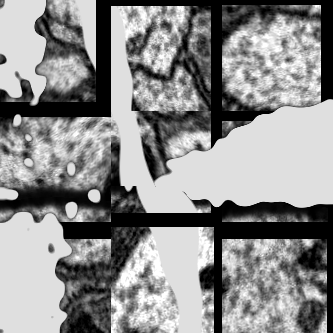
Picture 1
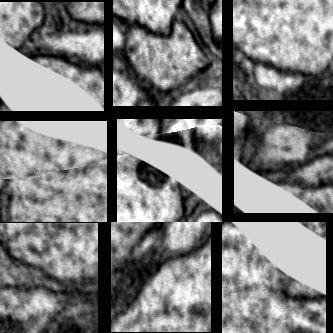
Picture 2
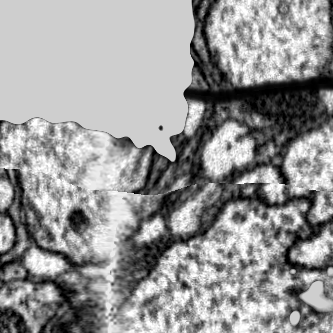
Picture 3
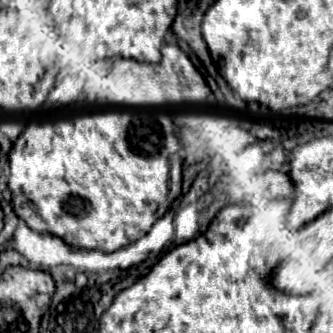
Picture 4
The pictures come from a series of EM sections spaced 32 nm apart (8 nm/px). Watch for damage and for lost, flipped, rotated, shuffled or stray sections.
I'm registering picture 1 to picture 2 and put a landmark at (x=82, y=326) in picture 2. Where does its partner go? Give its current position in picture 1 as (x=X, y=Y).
(x=92, y=314)

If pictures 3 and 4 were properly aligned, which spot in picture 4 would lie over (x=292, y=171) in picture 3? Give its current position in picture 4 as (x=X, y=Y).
(x=306, y=175)

